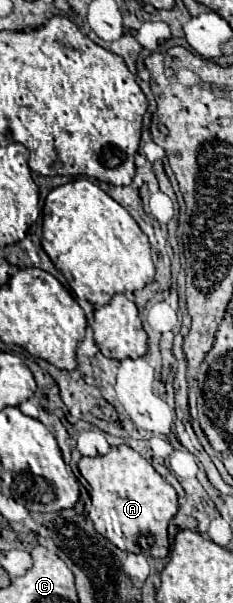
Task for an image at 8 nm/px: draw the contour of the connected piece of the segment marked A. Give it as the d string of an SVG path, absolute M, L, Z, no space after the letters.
M117 445L111 447L107 455L101 457L81 457L79 473L87 479L91 485L89 495L92 505L89 517L95 525L95 529L113 545L117 545L121 551L127 553L143 553L147 557L167 557L169 553L169 539L167 539L167 525L171 517L177 513L177 493L175 489L149 465L147 459L143 459L137 451L133 451L129 445Z

